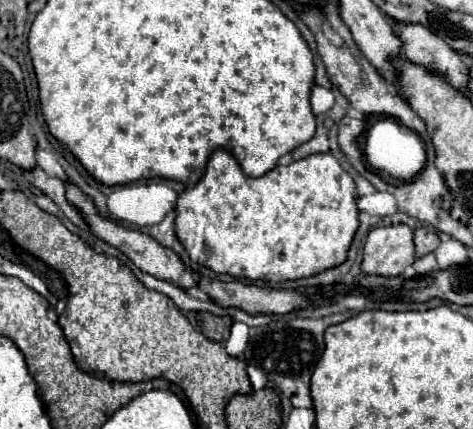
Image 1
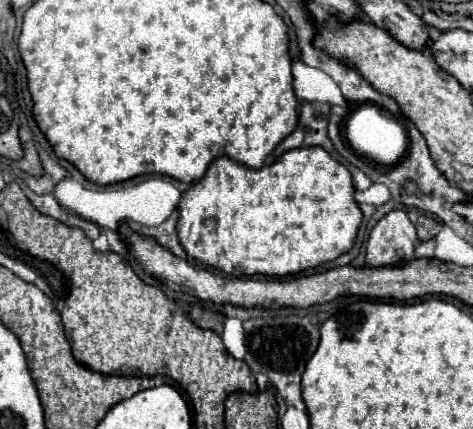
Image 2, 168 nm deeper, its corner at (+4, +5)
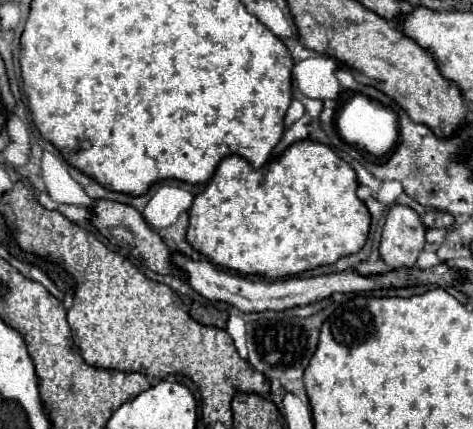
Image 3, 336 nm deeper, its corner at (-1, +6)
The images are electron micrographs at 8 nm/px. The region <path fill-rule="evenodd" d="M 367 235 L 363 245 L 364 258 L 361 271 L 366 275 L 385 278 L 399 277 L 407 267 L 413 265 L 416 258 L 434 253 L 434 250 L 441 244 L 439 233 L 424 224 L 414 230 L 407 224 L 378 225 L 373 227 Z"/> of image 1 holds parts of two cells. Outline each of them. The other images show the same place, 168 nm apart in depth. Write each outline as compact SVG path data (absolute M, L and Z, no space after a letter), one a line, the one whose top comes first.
M407 224L375 226L364 242L361 271L385 278L399 277L416 260L413 229Z
M422 224L413 230L413 242L417 258L434 253L434 250L441 244L439 233L428 225Z

